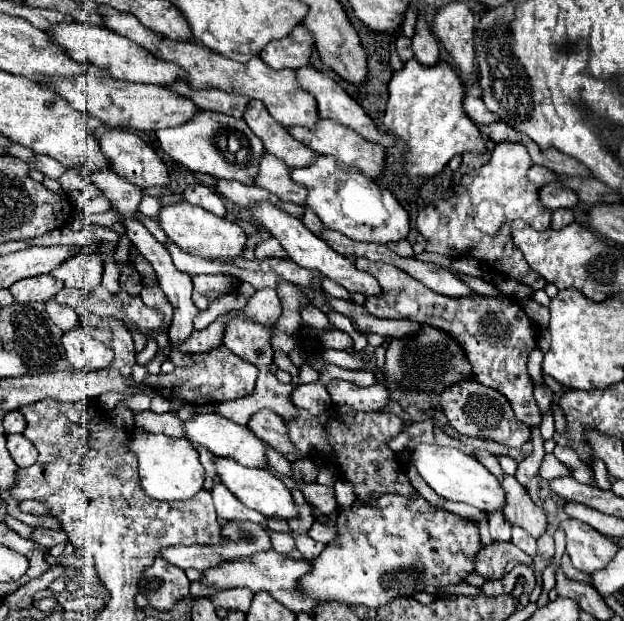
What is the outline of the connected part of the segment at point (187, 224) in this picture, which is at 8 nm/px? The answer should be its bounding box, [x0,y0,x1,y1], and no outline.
[159,201,247,259]

